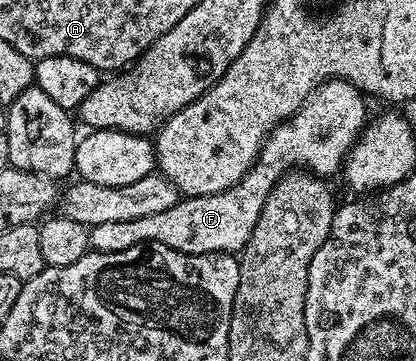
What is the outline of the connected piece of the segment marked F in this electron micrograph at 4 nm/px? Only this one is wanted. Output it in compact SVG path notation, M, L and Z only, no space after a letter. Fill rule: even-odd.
M327 78L311 97L305 111L306 122L310 125L306 138L298 135L294 124L279 126L262 146L250 171L232 188L212 196L179 197L168 212L156 212L156 216L140 216L140 220L119 220L113 224L91 226L90 250L124 252L124 248L139 246L142 242L159 242L185 254L241 252L252 236L252 228L256 228L256 220L260 220L268 192L272 192L283 174L297 167L294 166L297 162L302 165L299 167L309 168L318 176L326 176L326 173L337 175L341 171L347 154L368 121L365 101L367 99L362 91L346 79Z

